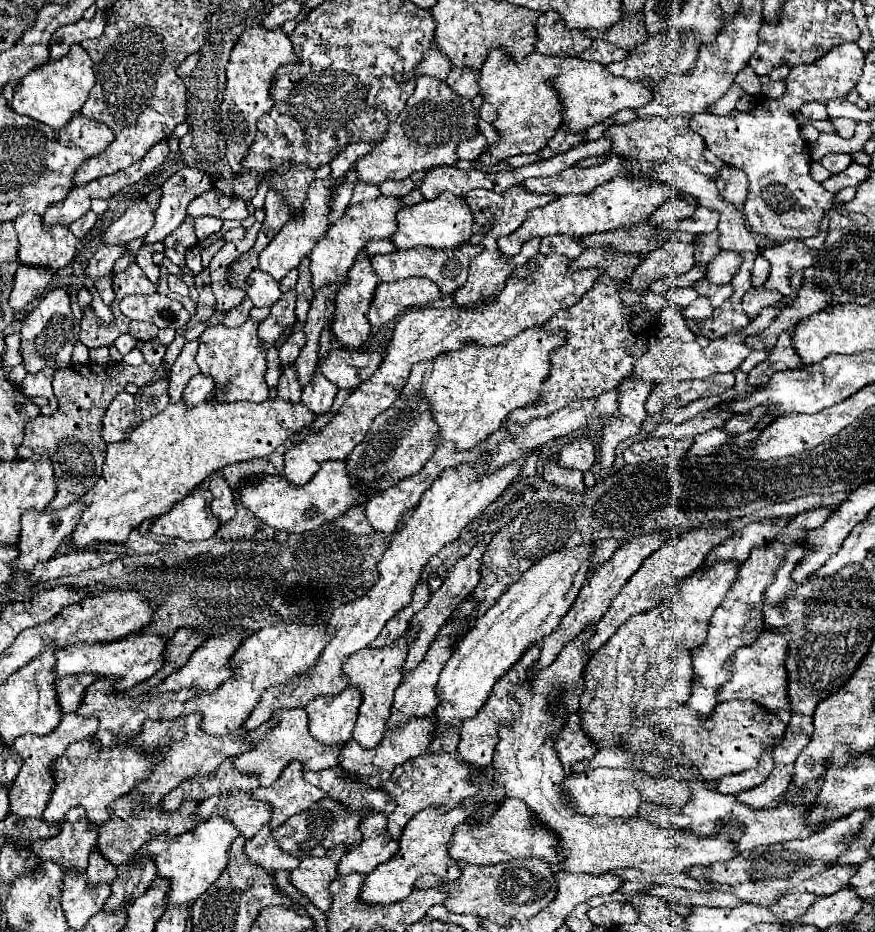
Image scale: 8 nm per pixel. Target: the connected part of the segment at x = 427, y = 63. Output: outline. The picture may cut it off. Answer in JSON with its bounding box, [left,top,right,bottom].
[407,44,451,82]

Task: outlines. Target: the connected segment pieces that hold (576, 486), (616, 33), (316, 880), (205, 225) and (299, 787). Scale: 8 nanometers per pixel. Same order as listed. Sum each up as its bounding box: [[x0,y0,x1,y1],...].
[[543,456,585,494],[585,12,647,52],[291,846,345,912],[193,216,223,242],[253,762,325,830]]

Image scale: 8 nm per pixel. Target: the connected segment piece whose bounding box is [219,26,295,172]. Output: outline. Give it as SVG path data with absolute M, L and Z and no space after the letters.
M263 26L247 28L231 52L225 72L227 88L219 110L219 126L225 132L227 160L233 172L241 168L241 160L245 160L245 152L253 144L259 116L263 116L273 108L271 86L273 86L275 70L287 62L295 62L295 54L293 54L291 40L283 34L281 28L275 30L265 30Z

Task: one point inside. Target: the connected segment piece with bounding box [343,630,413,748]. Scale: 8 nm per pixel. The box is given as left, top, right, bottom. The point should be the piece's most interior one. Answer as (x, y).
(375, 673)

